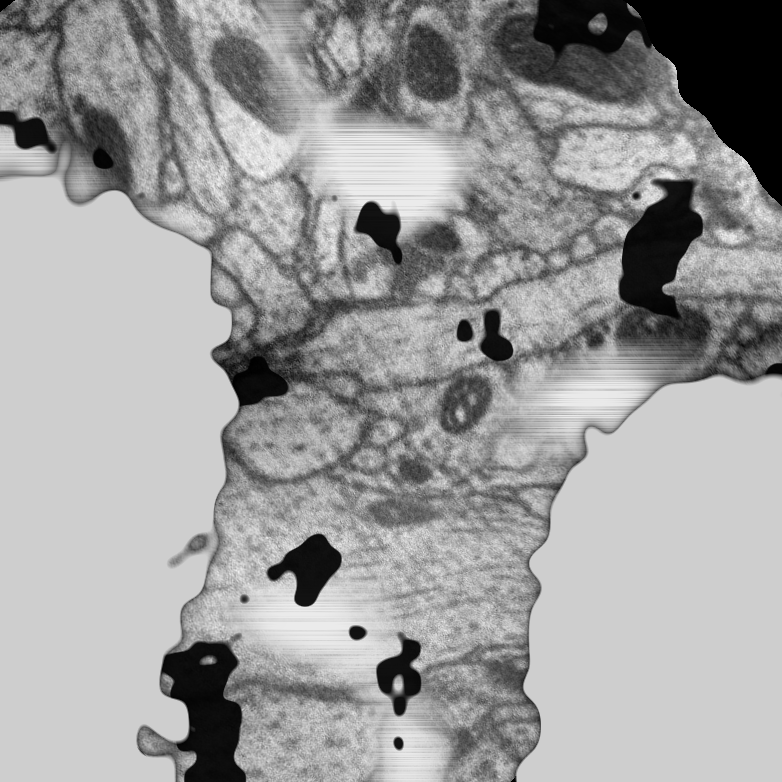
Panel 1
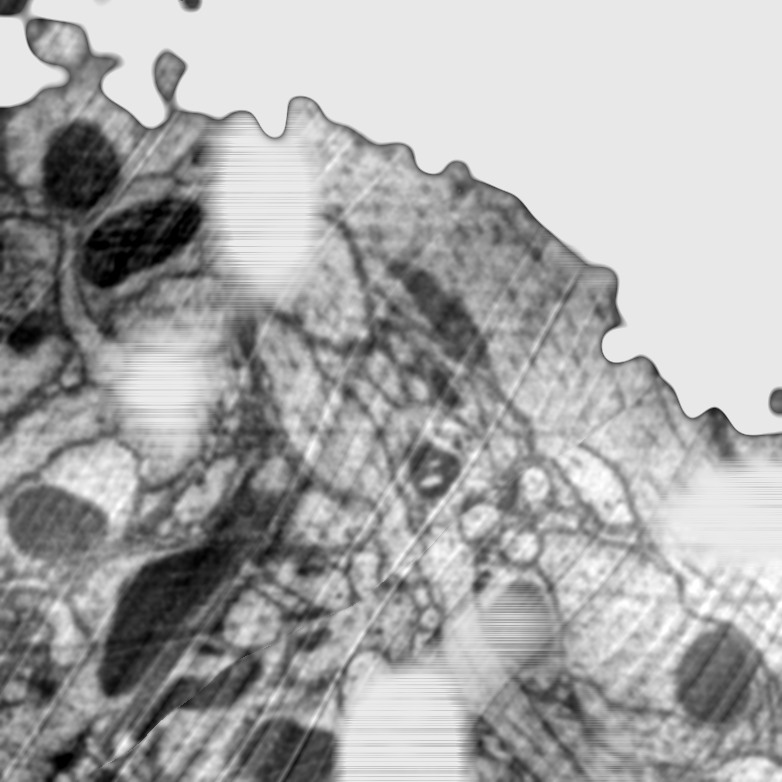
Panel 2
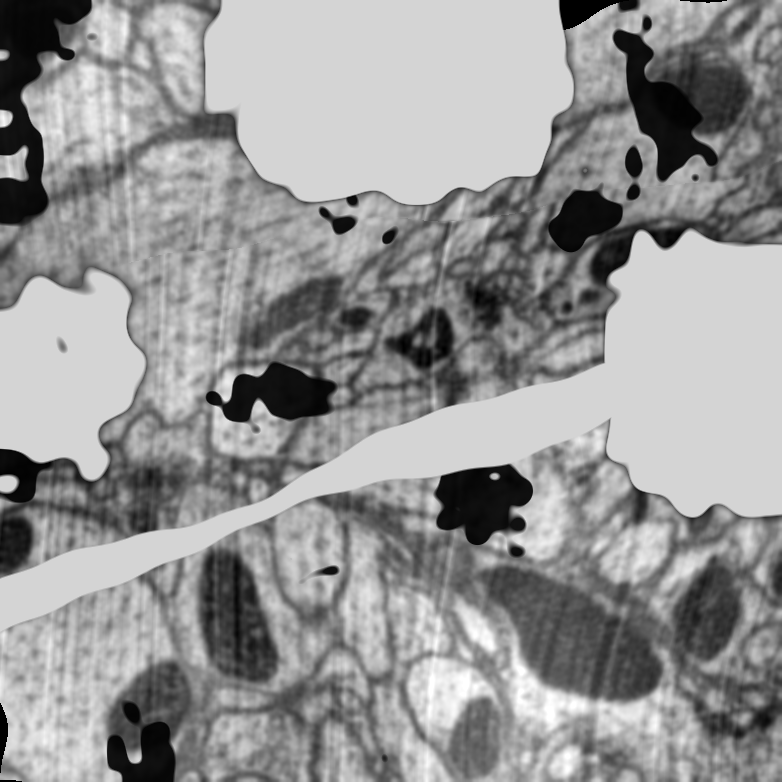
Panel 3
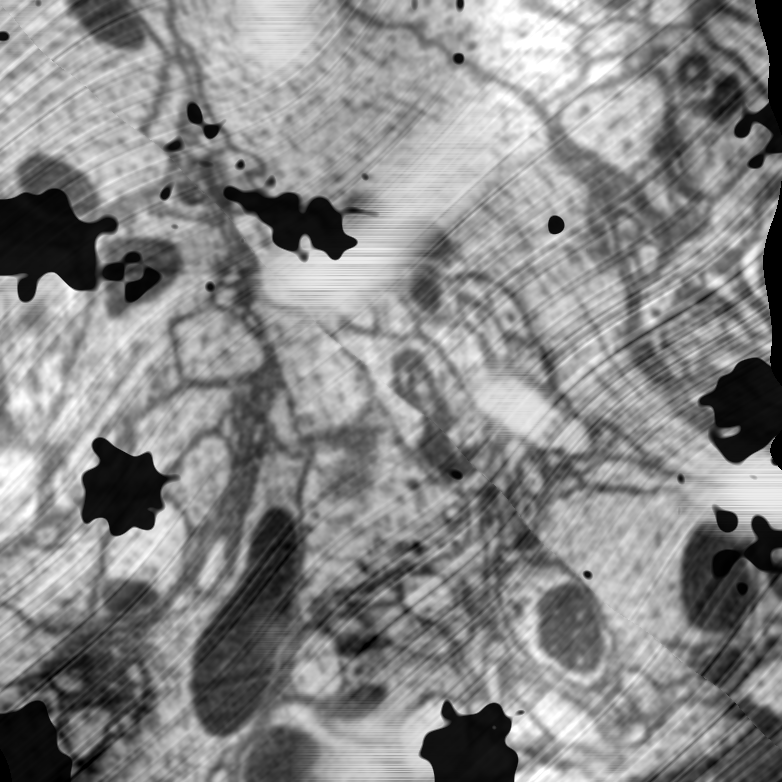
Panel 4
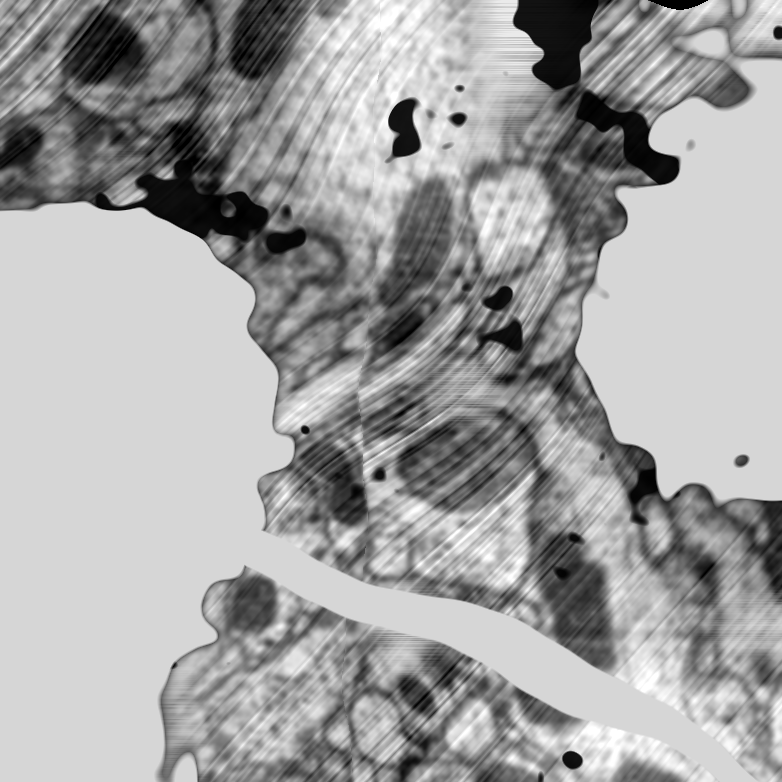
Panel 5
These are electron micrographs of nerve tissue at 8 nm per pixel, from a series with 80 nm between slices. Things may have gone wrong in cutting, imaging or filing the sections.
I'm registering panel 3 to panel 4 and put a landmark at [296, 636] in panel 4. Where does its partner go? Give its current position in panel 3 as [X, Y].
[605, 573]

